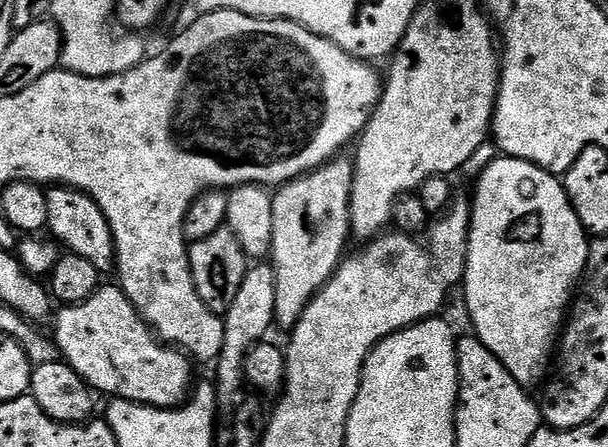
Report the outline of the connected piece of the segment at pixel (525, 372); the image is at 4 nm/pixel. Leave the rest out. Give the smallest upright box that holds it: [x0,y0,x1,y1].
[464,155,591,387]

